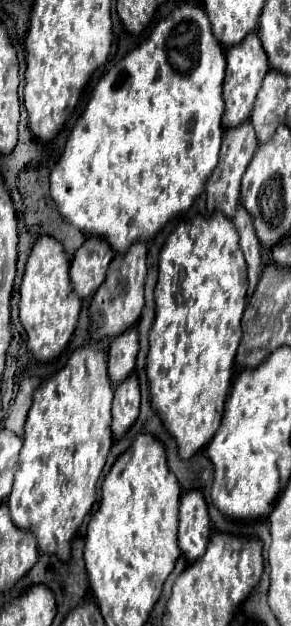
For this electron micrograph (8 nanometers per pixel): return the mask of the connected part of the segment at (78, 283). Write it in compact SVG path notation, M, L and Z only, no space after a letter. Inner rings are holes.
M87 237L85 243L75 251L69 273L75 293L81 299L91 297L99 289L111 259L113 259L111 247L107 247L107 241L99 237Z

